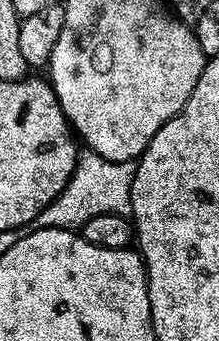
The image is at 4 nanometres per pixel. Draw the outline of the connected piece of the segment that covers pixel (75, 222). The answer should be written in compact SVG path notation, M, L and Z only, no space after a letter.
M89 149L79 150L68 185L28 224L29 230L38 231L41 227L80 229L85 223L92 221L92 217L100 217L100 213L129 216L132 209L134 169L133 162L117 163L108 161Z

